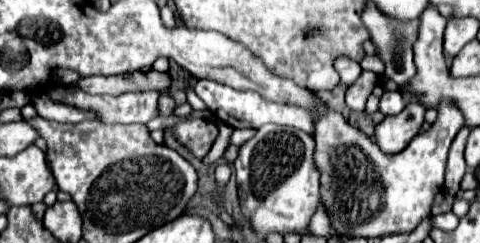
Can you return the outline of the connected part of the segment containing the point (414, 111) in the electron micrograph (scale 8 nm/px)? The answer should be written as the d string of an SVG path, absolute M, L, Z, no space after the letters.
M411 102L397 116L387 116L375 126L375 142L385 154L401 152L421 130L425 110L419 102Z

